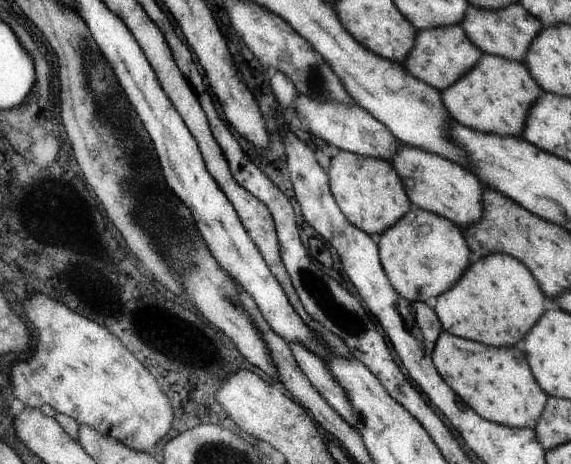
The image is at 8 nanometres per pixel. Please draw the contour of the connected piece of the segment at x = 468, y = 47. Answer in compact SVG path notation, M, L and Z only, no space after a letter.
M461 24L439 26L431 29L418 30L415 34L415 45L407 53L407 68L419 76L419 80L427 80L427 84L435 84L435 88L443 90L457 82L463 74L467 74L481 58L481 50L471 42Z

